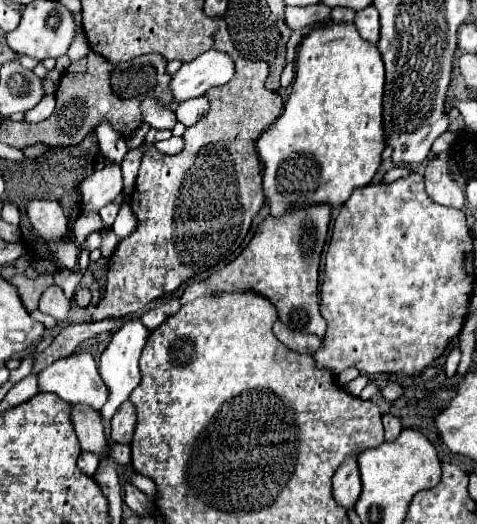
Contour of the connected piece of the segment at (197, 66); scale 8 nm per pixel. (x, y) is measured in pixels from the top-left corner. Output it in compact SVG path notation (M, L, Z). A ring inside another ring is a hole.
M209 50L195 58L193 62L183 64L171 80L171 90L175 100L183 102L189 98L203 96L209 88L223 86L235 74L231 58L223 52Z

